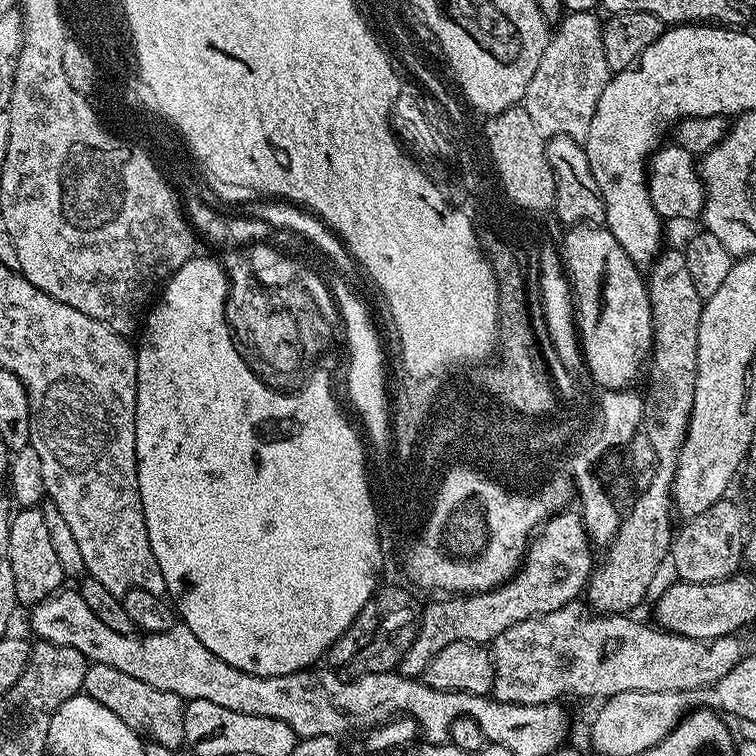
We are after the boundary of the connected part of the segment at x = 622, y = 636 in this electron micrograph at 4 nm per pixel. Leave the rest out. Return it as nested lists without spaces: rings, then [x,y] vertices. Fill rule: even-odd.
[[[573,602],[566,605],[565,608],[547,612],[541,616],[532,616],[529,620],[518,622],[496,636],[490,648],[496,666],[495,699],[502,700],[506,704],[544,704],[559,701],[561,699],[559,696],[600,696],[599,698],[607,698],[622,691],[686,691],[691,688],[710,687],[727,678],[730,670],[734,670],[746,652],[743,646],[736,641],[735,635],[723,636],[717,640],[695,640],[685,636],[676,636],[672,632],[657,630],[655,627],[652,627],[653,629],[647,628],[646,625],[631,620],[633,617],[628,614],[589,614],[583,607],[580,609],[578,605],[579,603]]]

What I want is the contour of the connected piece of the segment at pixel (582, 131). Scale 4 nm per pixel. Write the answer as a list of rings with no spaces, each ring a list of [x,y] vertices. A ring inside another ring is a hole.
[[[593,11],[573,12],[561,19],[558,26],[560,28],[557,34],[555,31],[555,34],[549,39],[548,46],[543,52],[542,61],[538,64],[538,69],[530,80],[530,86],[527,87],[522,106],[545,137],[566,134],[567,137],[582,142],[589,134],[590,122],[593,121],[598,100],[612,77],[603,46],[603,23],[596,15],[598,14]]]

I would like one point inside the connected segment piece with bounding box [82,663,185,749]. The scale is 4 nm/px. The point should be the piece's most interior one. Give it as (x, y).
(157, 716)

